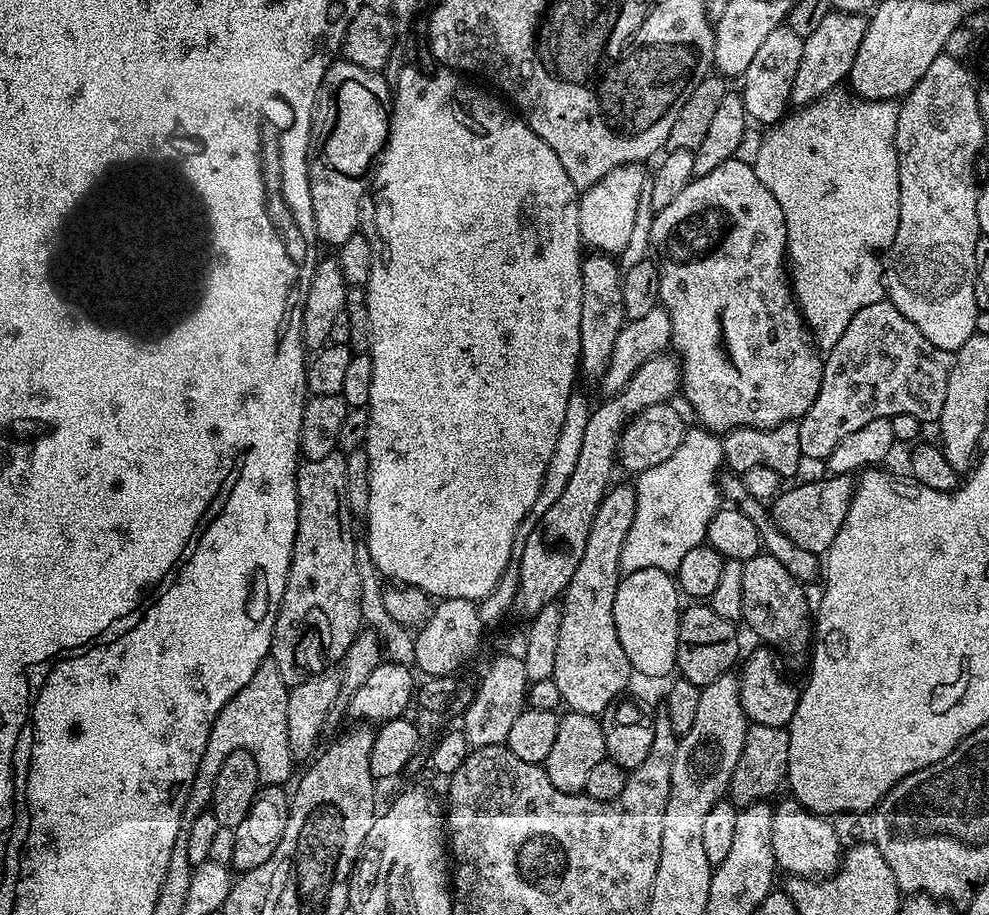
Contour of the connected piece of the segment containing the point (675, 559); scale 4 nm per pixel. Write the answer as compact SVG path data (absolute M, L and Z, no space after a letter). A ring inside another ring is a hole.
M707 430L701 433L700 444L692 434L688 434L682 445L683 451L688 451L692 456L700 452L700 464L683 472L676 465L682 458L681 453L675 452L670 454L668 462L658 462L658 466L650 466L650 470L635 477L634 523L622 546L621 573L653 568L675 574L683 556L694 550L694 546L705 543L710 518L714 518L717 508L722 504L717 477L724 464L724 442L717 433Z

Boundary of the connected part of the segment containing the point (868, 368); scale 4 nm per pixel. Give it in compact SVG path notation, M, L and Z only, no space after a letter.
M886 298L874 302L870 306L862 306L854 318L850 318L850 326L846 326L842 338L833 348L827 349L823 357L824 373L822 386L818 386L818 398L814 398L814 406L806 410L806 414L798 421L798 446L800 455L805 461L827 461L828 455L846 438L854 434L866 422L874 422L874 418L889 419L894 415L912 414L921 422L939 421L942 414L942 402L946 402L946 382L950 382L953 353L942 350L906 318Z

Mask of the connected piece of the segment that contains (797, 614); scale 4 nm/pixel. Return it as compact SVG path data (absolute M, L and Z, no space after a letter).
M761 554L744 561L744 569L742 570L742 606L744 614L743 623L748 623L758 635L761 636L765 645L771 646L773 649L784 652L804 652L807 653L810 648L810 641L814 636L814 624L808 620L808 596L804 593L805 585L794 577L790 576L778 559Z

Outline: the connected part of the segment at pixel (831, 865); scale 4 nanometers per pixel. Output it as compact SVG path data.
M787 798L773 807L774 830L770 842L774 846L774 858L781 873L788 872L791 877L827 878L840 871L842 845L834 830L832 820L811 812L798 803L795 798Z

